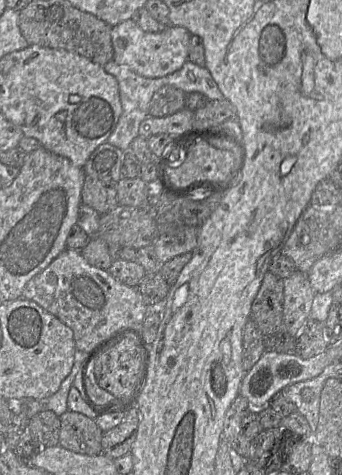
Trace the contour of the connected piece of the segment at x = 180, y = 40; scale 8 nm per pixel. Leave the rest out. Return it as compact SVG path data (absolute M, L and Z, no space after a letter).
M132 19L112 27L113 60L147 78L160 78L179 70L188 60L191 33L182 26L168 25L159 32L146 32Z

